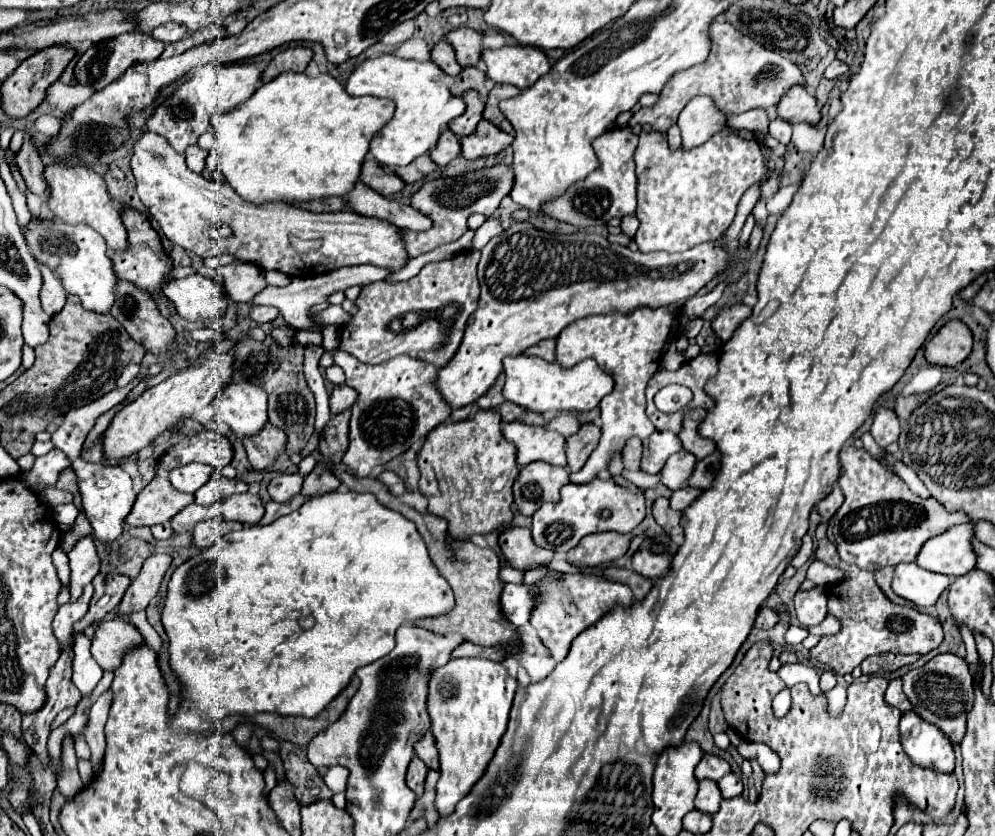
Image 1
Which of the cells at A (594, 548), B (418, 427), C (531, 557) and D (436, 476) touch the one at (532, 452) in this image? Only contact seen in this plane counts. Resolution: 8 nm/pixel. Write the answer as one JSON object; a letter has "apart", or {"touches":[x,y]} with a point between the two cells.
{"A":"apart","B":"apart","C":"apart","D":{"touches":[512,444]}}

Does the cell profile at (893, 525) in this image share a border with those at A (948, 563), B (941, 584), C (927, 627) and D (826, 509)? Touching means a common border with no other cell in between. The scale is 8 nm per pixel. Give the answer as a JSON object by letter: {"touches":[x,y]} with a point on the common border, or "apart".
{"A":{"touches":[938,535]},"B":{"touches":[904,562]},"C":{"touches":[839,554]},"D":{"touches":[841,504]}}

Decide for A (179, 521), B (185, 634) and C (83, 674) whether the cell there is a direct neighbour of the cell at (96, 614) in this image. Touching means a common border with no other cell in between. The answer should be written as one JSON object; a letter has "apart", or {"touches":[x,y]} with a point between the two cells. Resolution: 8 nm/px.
{"A":"apart","B":"apart","C":{"touches":[76,636]}}

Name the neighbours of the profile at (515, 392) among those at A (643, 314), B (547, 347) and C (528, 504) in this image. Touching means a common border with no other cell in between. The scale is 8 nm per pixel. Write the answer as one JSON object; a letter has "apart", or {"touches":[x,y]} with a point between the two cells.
{"A":{"touches":[599,367]},"B":{"touches":[538,357]},"C":"apart"}

